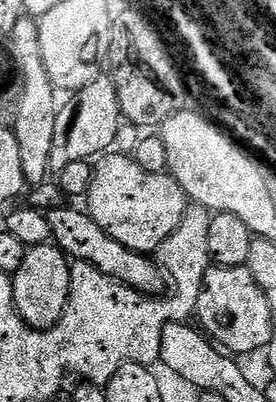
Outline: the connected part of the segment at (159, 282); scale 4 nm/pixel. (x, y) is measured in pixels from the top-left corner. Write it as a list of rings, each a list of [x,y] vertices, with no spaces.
[[[59,204],[48,209],[45,213],[49,222],[51,237],[55,245],[67,254],[73,261],[92,264],[105,275],[114,277],[118,281],[130,286],[141,294],[150,297],[163,295],[166,290],[166,278],[161,267],[151,257],[124,248],[116,240],[112,240],[83,209],[68,208],[66,204]]]

